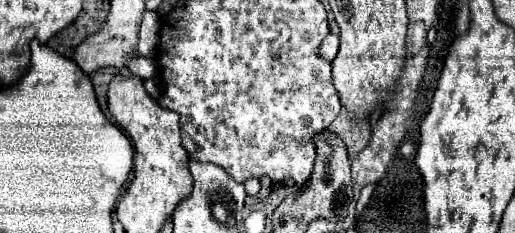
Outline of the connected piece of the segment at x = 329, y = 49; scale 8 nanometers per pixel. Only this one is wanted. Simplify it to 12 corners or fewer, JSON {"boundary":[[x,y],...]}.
{"boundary":[[328,34],[320,58],[332,62],[338,52],[338,36]]}

